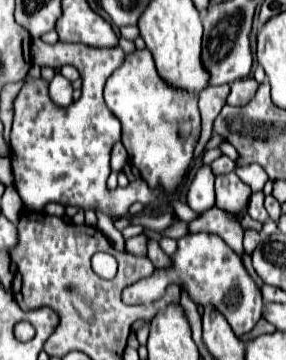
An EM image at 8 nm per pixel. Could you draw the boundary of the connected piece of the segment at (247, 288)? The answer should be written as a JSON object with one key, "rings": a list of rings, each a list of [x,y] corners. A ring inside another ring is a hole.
{"rings":[[[191,233],[191,235],[181,237],[177,245],[179,249],[173,255],[173,267],[155,271],[151,277],[129,285],[123,291],[123,301],[129,305],[155,301],[163,295],[169,283],[177,283],[177,285],[183,283],[189,291],[189,297],[195,303],[201,303],[201,305],[213,303],[225,315],[225,319],[229,321],[237,337],[247,335],[261,319],[263,299],[261,299],[261,291],[257,289],[257,285],[245,271],[241,259],[233,253],[233,249],[219,235],[213,235],[213,233]]]}

